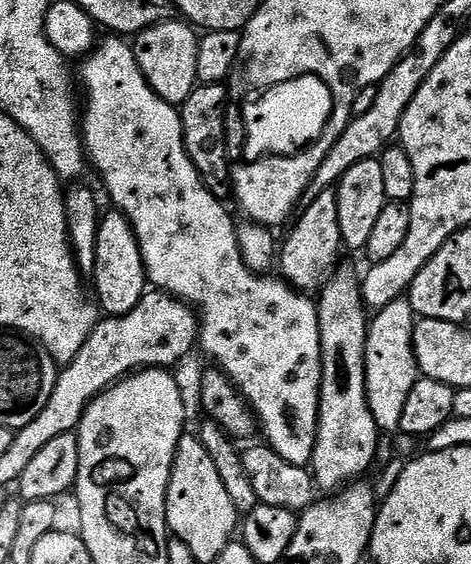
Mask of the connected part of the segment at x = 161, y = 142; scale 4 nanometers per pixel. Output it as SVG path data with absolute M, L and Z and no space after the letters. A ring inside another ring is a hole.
M110 37L88 61L86 87L90 90L90 112L84 115L85 150L102 170L102 179L114 198L113 206L134 226L149 282L167 293L177 293L183 300L191 299L206 306L206 323L214 334L214 355L222 362L221 370L248 400L261 426L262 423L266 426L269 446L292 465L306 467L314 458L314 442L318 440L318 402L322 399L322 333L317 306L301 299L298 296L301 294L285 278L266 279L270 277L252 273L242 262L242 253L233 242L214 247L213 237L206 235L206 226L226 223L230 215L223 200L202 180L186 152L179 108L173 103L165 103L150 87L138 68L133 46L125 38ZM265 307L270 310L267 323L262 320Z

